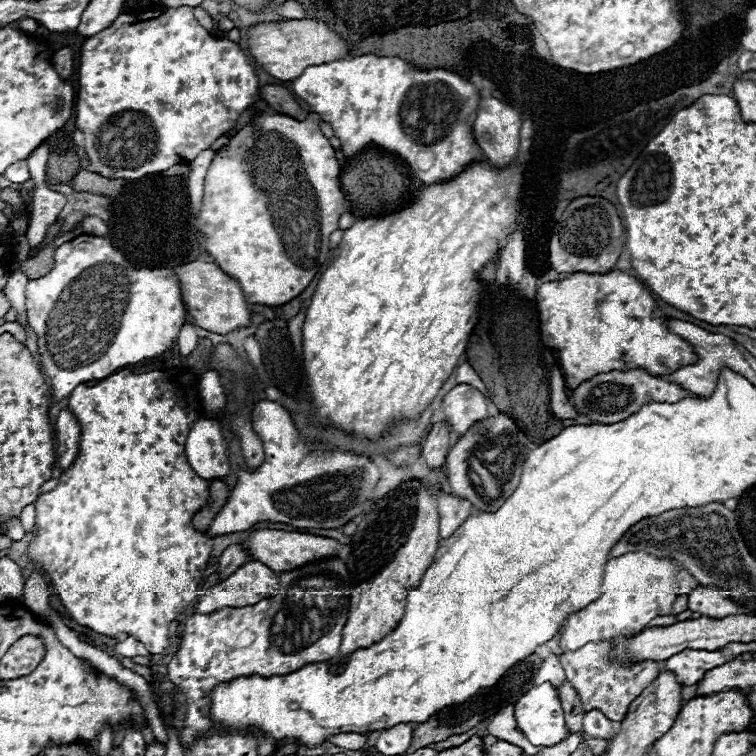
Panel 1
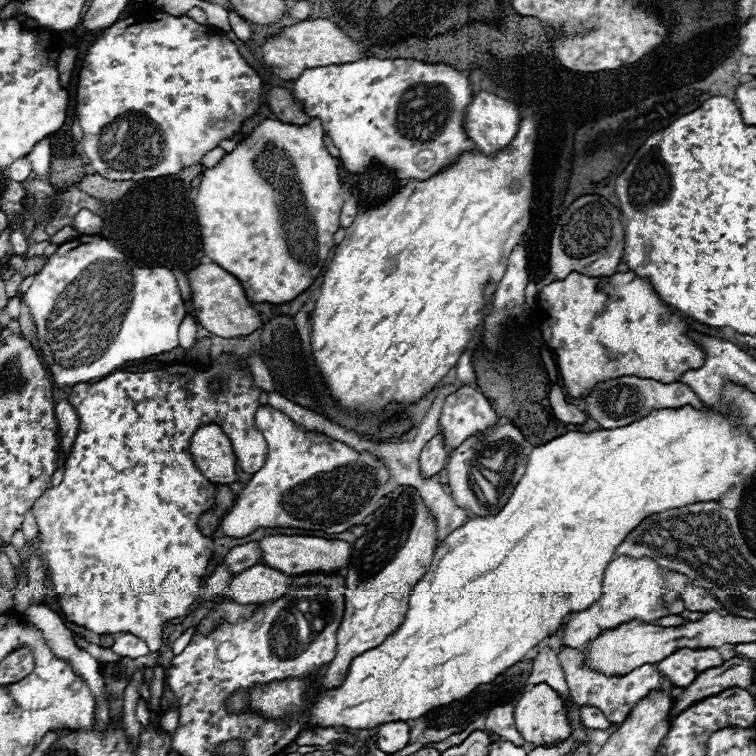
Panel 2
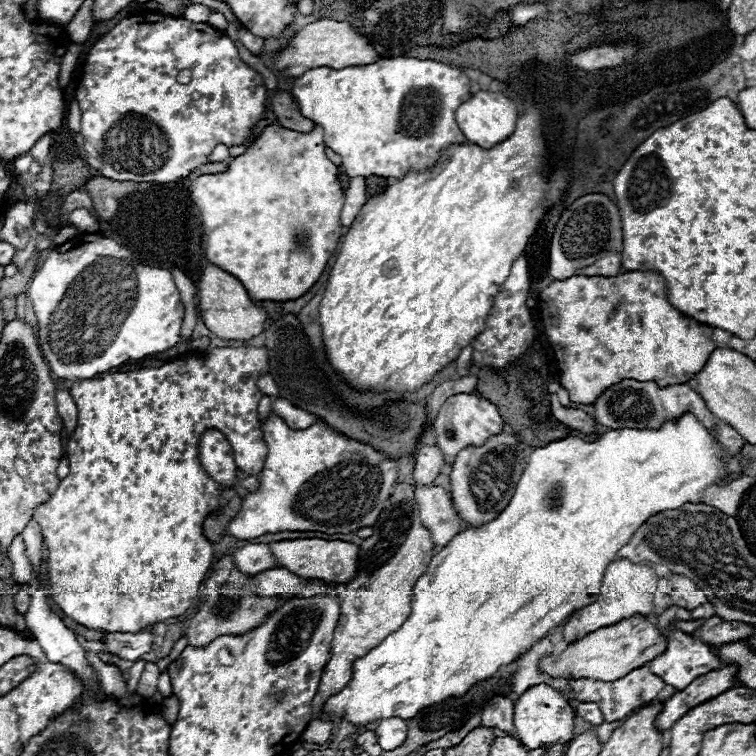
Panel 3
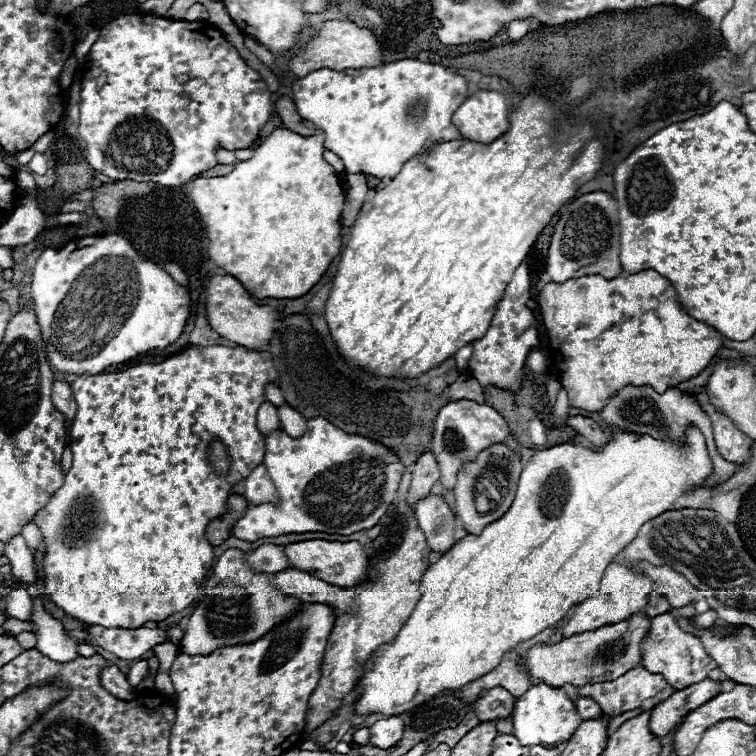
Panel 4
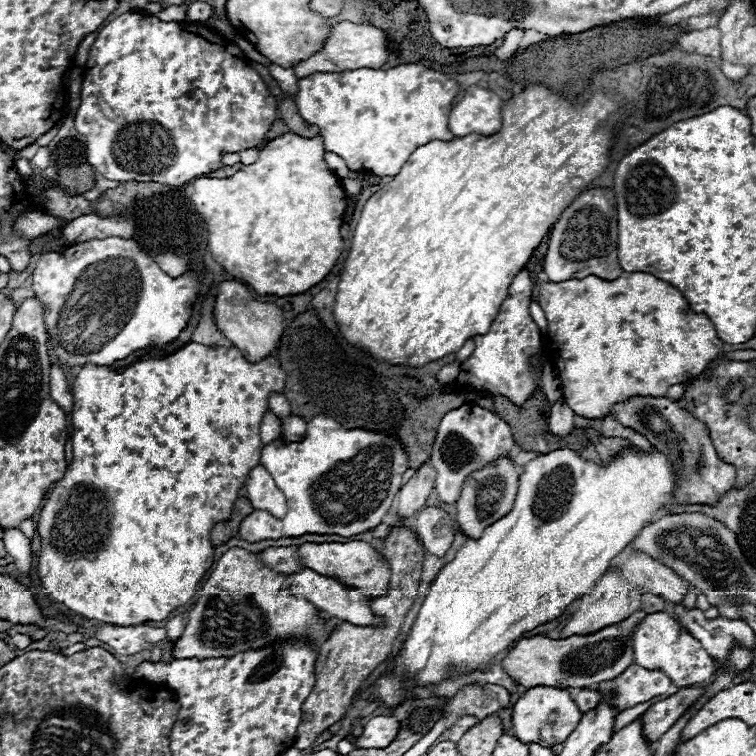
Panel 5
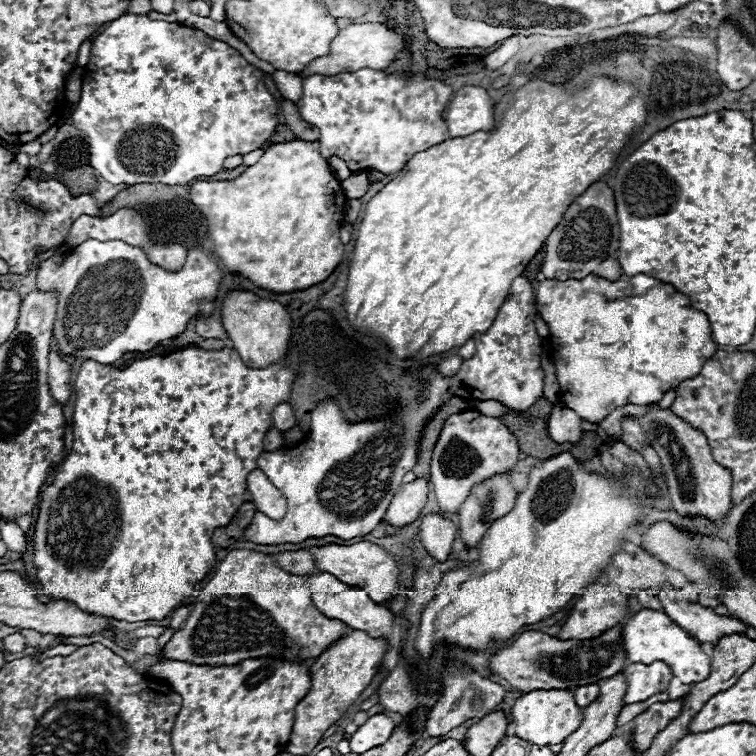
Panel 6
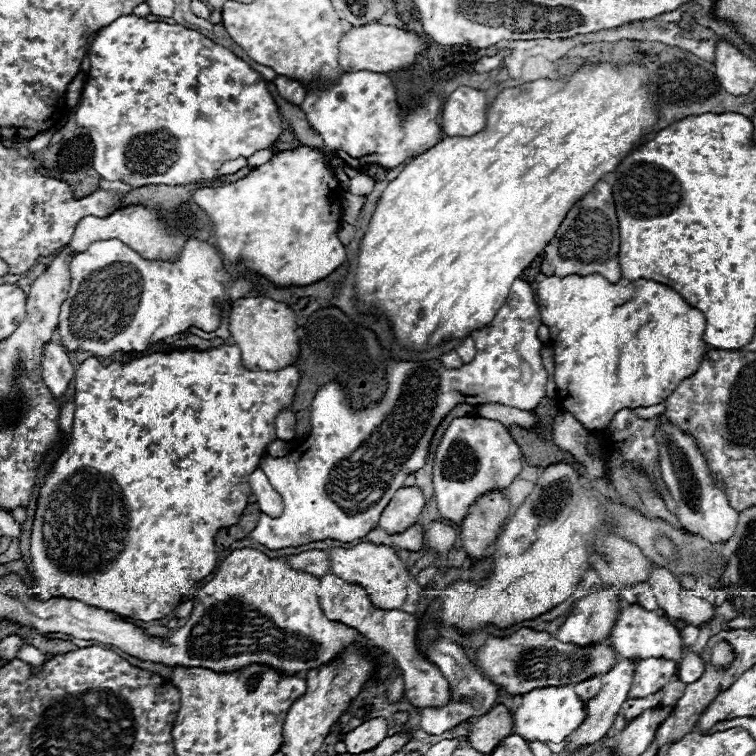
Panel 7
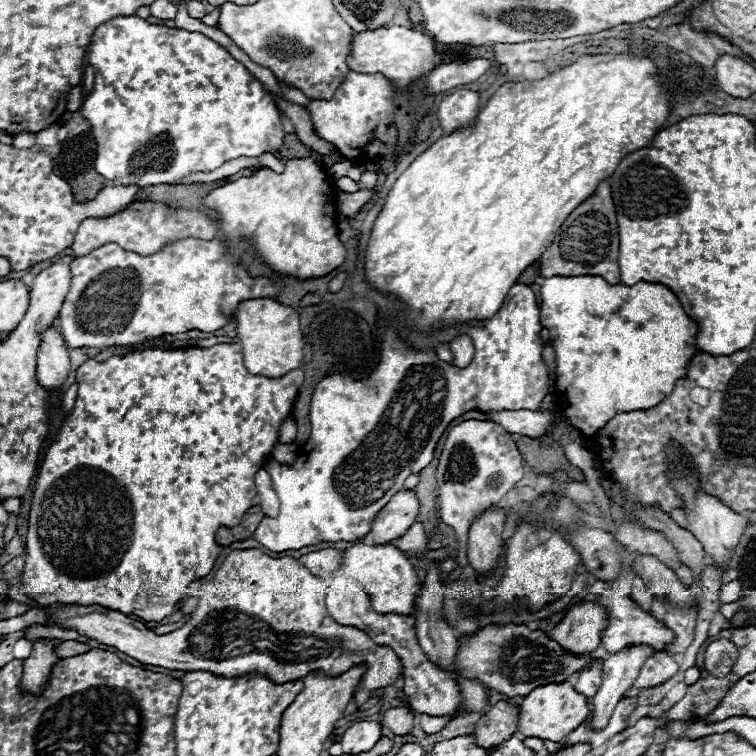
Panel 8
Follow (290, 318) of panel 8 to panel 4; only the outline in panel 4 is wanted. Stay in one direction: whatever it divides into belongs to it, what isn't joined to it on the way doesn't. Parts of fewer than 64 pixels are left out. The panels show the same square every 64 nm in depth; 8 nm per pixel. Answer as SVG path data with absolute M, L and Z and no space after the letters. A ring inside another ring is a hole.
M212 274L206 286L206 316L210 322L210 328L218 332L220 336L252 350L260 350L262 340L270 340L274 332L276 314L272 306L258 306L250 292L234 278L234 276L220 276Z

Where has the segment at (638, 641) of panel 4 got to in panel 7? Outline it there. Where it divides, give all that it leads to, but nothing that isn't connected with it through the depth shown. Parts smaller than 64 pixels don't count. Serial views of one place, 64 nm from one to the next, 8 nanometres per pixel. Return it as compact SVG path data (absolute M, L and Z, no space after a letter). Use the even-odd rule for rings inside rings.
M520 628L506 638L488 638L484 648L476 656L476 664L480 670L498 684L504 692L516 696L526 694L534 688L548 688L548 686L566 686L578 684L580 680L588 680L588 676L600 676L616 664L618 654L612 646L604 642L578 646L578 644L564 644L556 640L552 634L536 632L530 628Z

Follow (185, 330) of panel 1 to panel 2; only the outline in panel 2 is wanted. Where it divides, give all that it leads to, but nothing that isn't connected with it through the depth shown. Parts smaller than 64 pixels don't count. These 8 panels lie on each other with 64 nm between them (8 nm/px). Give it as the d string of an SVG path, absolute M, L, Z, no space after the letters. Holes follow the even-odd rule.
M188 314L184 320L182 320L182 324L180 324L180 348L184 348L184 350L190 350L192 346L194 346L194 342L196 342L196 320Z

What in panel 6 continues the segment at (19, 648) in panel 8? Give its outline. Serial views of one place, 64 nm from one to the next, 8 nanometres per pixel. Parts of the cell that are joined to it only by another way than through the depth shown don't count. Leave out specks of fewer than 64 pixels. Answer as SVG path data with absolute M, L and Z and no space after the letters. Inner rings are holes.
M71 644L70 645L58 645L52 649L48 649L47 651L41 654L37 653L37 660L40 662L44 660L44 658L53 657L56 655L67 656L77 649L78 649L78 646L76 645L71 645Z

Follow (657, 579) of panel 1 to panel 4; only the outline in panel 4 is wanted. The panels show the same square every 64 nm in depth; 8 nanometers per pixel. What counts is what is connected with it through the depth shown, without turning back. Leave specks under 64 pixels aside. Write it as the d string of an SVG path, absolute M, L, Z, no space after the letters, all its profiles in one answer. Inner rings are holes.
M612 562L600 582L600 588L596 592L594 598L582 602L580 606L574 608L568 624L564 626L564 638L580 634L580 632L588 632L588 630L596 630L600 626L608 626L608 624L616 624L620 620L630 618L636 612L644 612L648 608L648 598L652 594L654 586L648 580L648 576L638 574L636 570L628 568L628 566L620 566L616 562Z

